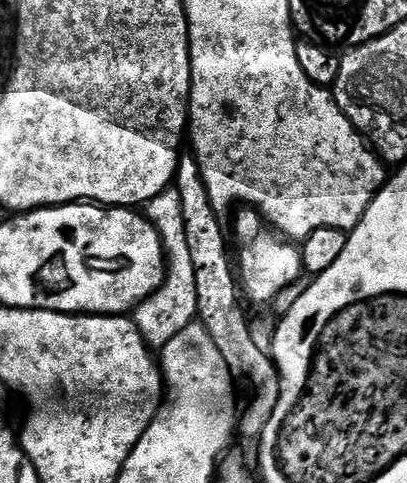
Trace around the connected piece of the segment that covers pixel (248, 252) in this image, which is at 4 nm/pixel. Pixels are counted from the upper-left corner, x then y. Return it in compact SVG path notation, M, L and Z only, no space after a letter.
M245 207L237 217L237 241L245 245L239 257L239 284L244 296L257 305L265 305L280 295L281 289L296 283L303 277L300 256L288 257L285 252L291 248L290 242L274 231L264 217L252 207Z

